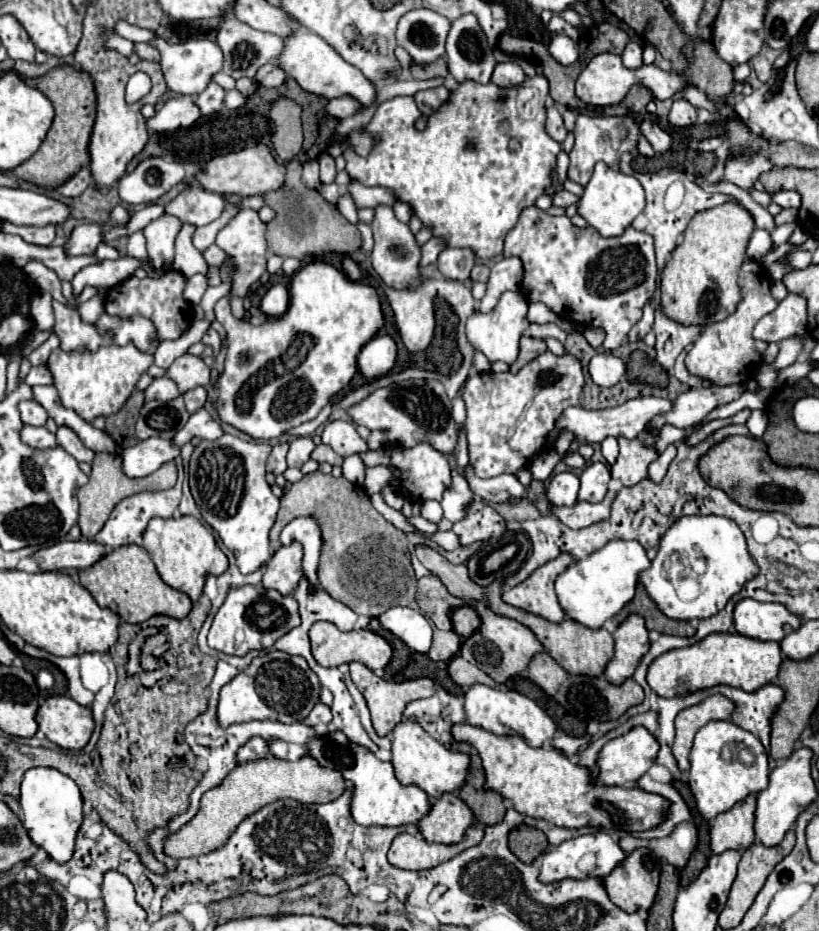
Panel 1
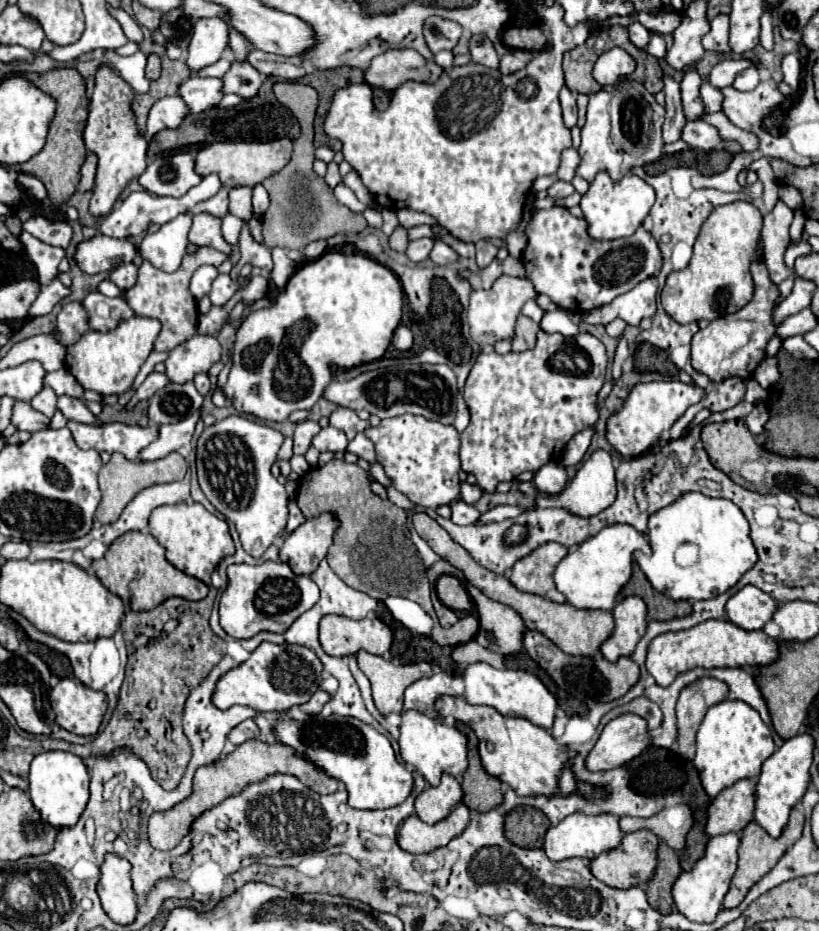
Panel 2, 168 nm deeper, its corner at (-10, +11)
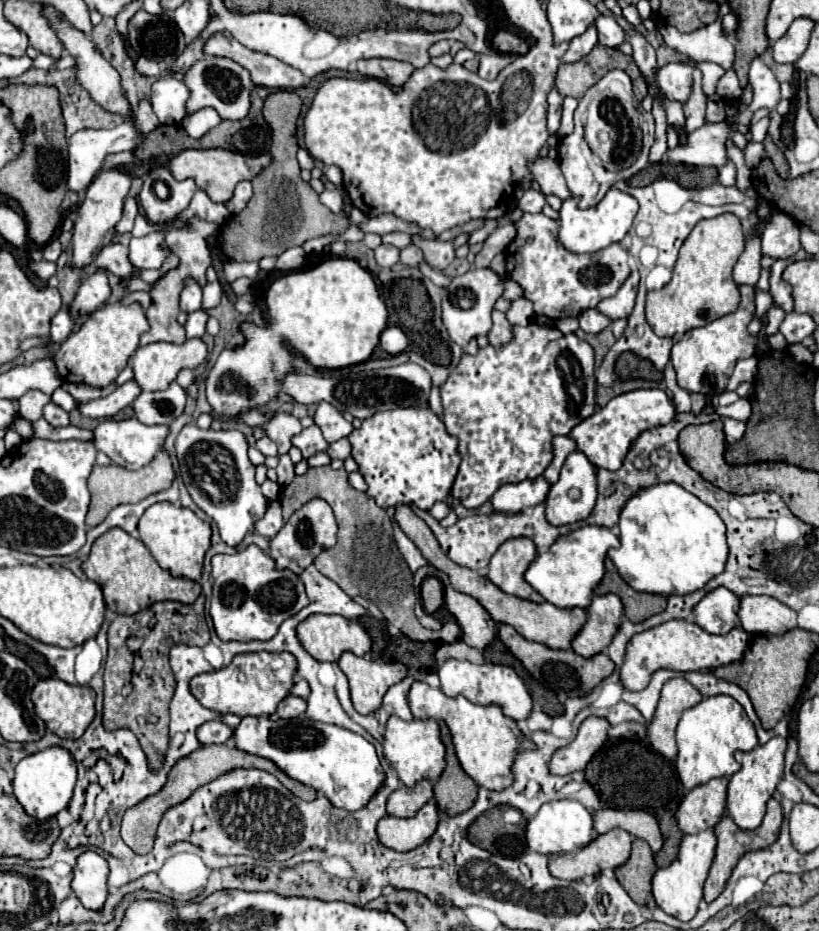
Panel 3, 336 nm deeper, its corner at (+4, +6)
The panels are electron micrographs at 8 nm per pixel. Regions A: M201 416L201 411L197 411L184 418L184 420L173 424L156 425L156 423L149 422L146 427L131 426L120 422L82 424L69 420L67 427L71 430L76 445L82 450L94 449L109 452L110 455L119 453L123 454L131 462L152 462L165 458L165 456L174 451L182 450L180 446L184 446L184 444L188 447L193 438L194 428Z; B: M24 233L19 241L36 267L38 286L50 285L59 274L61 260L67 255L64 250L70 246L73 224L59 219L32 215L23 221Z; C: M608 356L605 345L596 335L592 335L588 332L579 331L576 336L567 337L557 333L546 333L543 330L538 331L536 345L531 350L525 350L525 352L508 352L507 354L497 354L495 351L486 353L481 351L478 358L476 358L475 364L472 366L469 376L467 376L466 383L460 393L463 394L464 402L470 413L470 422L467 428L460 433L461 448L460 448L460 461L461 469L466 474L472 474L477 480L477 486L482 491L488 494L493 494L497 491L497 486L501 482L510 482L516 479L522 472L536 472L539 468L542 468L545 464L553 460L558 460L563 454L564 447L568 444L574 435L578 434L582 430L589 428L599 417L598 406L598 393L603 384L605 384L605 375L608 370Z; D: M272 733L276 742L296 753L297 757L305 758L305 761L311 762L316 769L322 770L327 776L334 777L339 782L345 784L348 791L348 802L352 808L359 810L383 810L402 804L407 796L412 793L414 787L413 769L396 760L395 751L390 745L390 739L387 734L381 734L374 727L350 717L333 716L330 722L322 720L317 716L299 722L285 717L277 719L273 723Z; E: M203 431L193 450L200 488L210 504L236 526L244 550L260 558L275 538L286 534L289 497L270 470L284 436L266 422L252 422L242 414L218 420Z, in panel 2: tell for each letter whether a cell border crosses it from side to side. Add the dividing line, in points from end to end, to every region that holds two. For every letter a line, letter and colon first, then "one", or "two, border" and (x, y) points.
A: two, border (157, 425), (156, 434), (152, 440), (136, 453), (140, 460)
B: two, border (24, 232), (29, 232), (45, 243), (58, 246), (63, 250)
C: one
D: one
E: one

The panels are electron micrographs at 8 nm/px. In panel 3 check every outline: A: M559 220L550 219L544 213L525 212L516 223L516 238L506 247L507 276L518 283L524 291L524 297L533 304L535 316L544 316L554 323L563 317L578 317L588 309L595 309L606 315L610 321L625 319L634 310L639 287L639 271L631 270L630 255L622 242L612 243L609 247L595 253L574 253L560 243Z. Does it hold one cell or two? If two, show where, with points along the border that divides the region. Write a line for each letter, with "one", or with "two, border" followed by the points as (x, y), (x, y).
A: two, border (631, 270), (615, 293), (604, 298), (596, 307)

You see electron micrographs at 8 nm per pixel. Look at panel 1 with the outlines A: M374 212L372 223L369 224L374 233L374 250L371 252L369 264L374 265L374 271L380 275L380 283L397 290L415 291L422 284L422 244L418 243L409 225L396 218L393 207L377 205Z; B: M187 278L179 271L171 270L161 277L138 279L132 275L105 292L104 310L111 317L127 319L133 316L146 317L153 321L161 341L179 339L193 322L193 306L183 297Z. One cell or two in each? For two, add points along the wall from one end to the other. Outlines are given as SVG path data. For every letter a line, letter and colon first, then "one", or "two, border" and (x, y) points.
A: one
B: one

